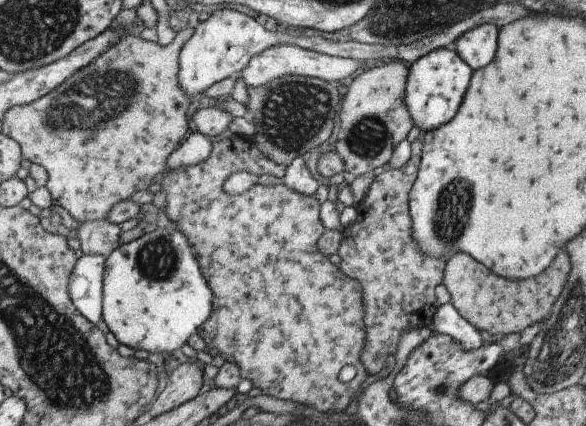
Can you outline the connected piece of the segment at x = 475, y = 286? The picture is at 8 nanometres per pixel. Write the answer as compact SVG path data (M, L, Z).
M559 251L547 271L541 271L529 279L512 280L493 273L475 263L465 253L453 252L446 259L442 271L442 284L450 295L450 302L456 307L459 315L475 329L485 330L491 335L503 337L507 333L518 333L550 314L550 309L559 297L563 284L569 273L569 259L565 251Z

